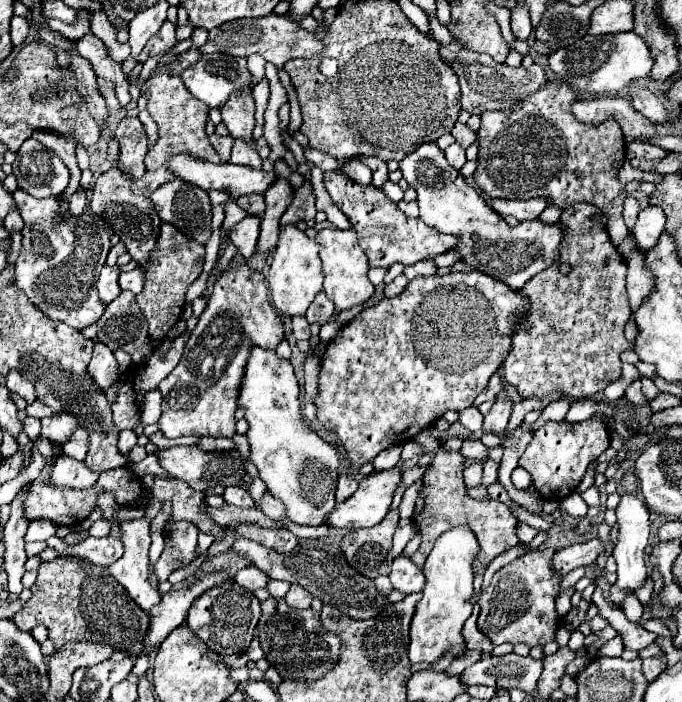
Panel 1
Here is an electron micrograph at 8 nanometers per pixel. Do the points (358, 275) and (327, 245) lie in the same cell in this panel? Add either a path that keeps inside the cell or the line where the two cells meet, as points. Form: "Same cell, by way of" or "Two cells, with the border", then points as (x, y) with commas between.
Same cell, by way of (341, 256)

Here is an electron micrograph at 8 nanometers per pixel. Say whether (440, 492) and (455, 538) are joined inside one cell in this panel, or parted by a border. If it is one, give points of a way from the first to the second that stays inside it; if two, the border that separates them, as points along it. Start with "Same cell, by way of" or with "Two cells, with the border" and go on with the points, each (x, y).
Two cells, with the border (425, 564), (428, 555), (434, 548), (435, 542), (446, 531), (454, 527), (468, 526), (476, 536), (479, 545), (478, 554), (474, 557), (473, 574)

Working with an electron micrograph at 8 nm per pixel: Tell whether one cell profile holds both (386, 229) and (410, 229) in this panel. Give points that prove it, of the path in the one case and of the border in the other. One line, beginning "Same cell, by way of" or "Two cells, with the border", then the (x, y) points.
Same cell, by way of (398, 232)

